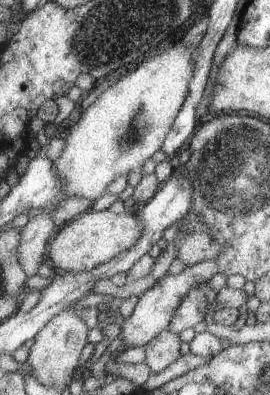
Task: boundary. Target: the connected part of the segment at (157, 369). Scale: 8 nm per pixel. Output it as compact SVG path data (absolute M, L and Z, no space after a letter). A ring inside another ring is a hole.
M167 328L159 337L144 346L146 352L145 363L152 373L161 373L181 357L181 337L171 333Z

